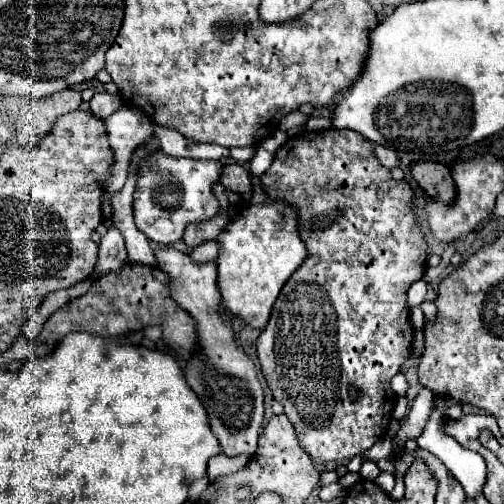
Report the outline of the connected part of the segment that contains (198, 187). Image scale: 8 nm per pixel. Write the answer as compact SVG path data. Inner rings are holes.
M161 151L149 155L141 167L141 177L133 193L135 225L151 241L161 245L173 245L183 239L183 229L195 221L207 221L219 211L219 203L213 195L213 185L219 181L221 163L207 159L175 159Z

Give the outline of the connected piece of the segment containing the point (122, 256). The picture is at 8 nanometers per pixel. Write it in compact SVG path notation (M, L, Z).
M111 223L109 229L107 229L107 233L101 237L99 257L97 257L97 265L93 269L93 275L95 277L101 277L103 273L121 269L125 263L127 263L127 251L125 251L123 235Z

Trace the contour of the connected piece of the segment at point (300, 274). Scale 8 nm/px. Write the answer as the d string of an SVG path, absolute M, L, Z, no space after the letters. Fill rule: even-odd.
M301 129L299 133L291 135L275 153L275 159L269 167L269 171L261 177L263 189L267 191L269 199L275 201L285 201L297 211L297 221L299 221L299 233L301 239L307 247L307 259L301 263L301 267L293 273L291 279L283 285L273 311L271 319L265 327L265 331L257 339L257 355L261 361L263 375L273 391L273 397L285 407L285 415L293 423L297 431L297 439L301 447L309 453L311 459L325 463L325 461L339 461L339 459L353 459L357 453L367 451L377 439L387 435L389 423L391 423L391 413L395 407L395 393L391 391L391 379L395 373L399 373L401 363L411 355L411 345L413 345L413 325L409 319L409 305L407 305L407 289L419 281L425 275L425 253L427 253L427 241L417 225L417 217L411 209L413 195L415 191L407 181L397 181L391 177L389 169L379 163L379 159L373 153L373 145L367 143L367 139L361 133L355 131L337 131L337 129L327 129L327 131L309 131ZM355 387L359 391L359 397L355 401L349 399L349 389Z

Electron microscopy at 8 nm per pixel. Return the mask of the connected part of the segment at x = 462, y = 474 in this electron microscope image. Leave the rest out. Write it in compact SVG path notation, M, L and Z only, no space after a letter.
M433 409L425 431L417 439L417 445L439 457L439 461L463 485L465 493L469 497L475 497L475 493L483 491L487 479L485 461L479 453L459 447L459 443L449 435L445 435L441 429L443 429L443 413Z

